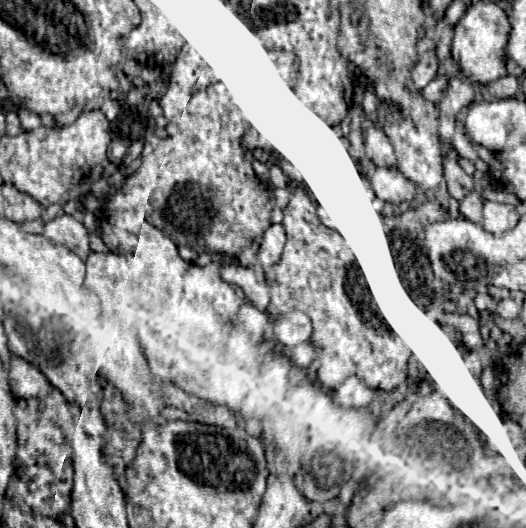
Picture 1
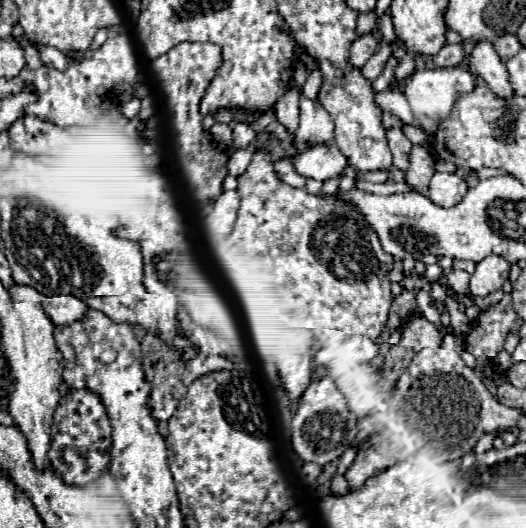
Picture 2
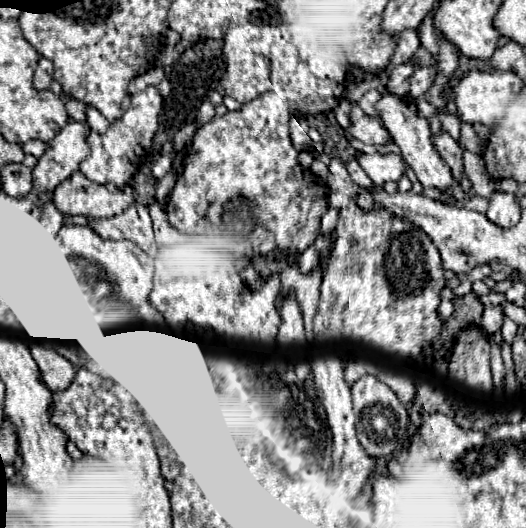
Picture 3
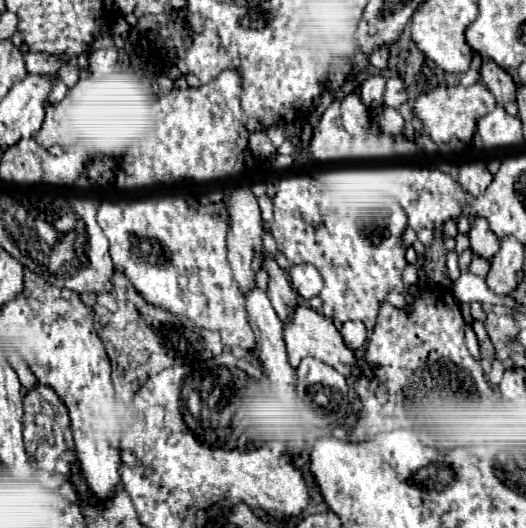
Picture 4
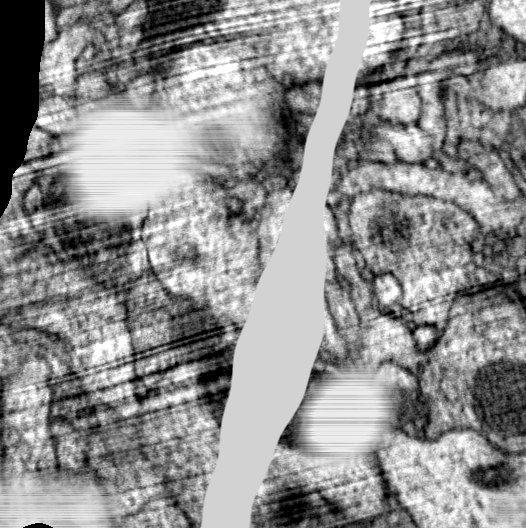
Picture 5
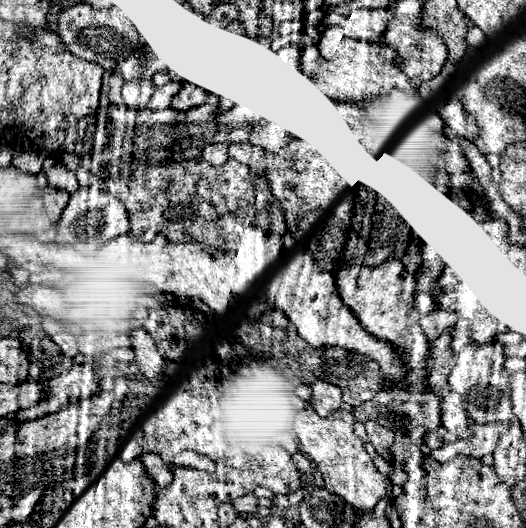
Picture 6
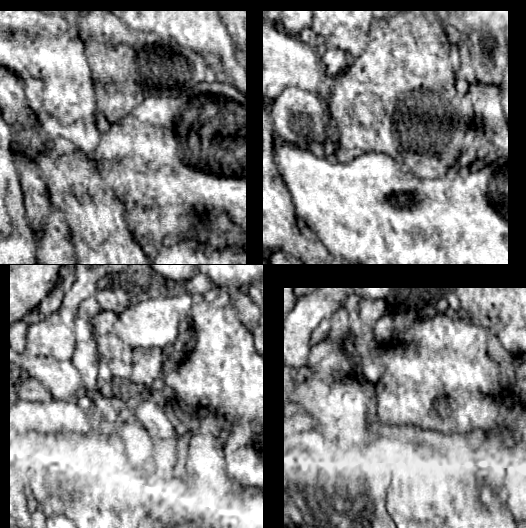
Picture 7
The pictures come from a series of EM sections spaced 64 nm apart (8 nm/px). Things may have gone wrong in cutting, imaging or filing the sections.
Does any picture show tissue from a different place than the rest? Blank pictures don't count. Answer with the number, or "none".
6

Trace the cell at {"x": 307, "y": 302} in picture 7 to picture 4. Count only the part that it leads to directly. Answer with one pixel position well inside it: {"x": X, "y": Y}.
{"x": 20, "y": 115}

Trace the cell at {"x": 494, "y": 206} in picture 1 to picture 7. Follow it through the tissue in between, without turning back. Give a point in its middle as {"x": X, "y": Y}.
{"x": 207, "y": 474}

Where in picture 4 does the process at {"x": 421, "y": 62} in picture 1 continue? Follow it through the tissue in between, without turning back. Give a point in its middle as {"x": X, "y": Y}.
{"x": 371, "y": 91}

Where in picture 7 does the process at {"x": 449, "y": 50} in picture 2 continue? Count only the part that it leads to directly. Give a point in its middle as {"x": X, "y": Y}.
{"x": 250, "y": 314}

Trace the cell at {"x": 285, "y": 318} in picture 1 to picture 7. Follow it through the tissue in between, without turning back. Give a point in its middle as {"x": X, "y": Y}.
{"x": 297, "y": 16}

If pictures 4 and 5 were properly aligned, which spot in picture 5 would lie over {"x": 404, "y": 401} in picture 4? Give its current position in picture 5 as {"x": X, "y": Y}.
{"x": 472, "y": 401}

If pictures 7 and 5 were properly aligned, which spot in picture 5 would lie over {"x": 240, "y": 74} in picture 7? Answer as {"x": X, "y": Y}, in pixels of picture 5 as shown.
{"x": 340, "y": 352}

